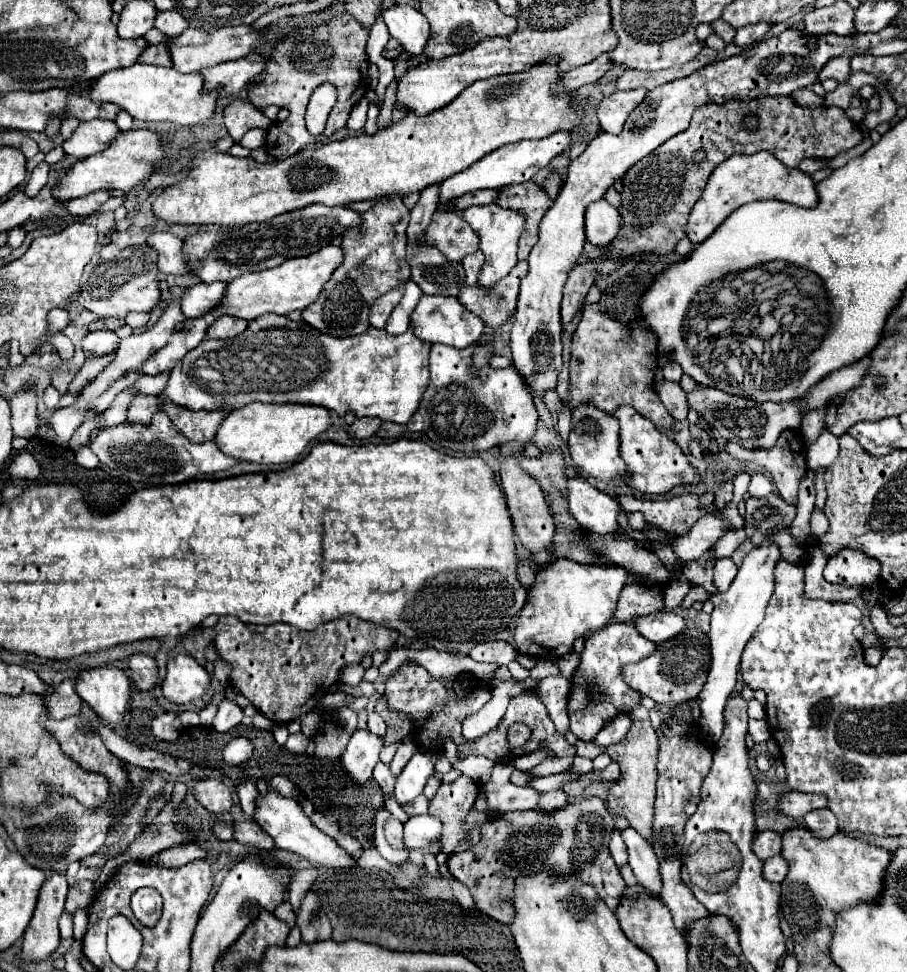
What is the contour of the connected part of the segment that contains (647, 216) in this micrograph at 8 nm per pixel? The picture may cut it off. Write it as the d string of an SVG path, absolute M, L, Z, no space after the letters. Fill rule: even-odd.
M761 97L751 101L729 101L729 103L707 103L693 113L687 131L665 141L657 151L649 153L645 159L637 161L623 175L621 191L621 229L613 243L607 247L607 259L597 265L589 261L587 265L575 265L569 271L567 283L563 287L561 319L567 325L573 315L581 309L589 287L597 277L607 277L621 267L621 259L639 255L643 251L655 255L667 255L675 249L677 241L685 237L687 219L693 205L699 201L707 177L711 171L735 153L755 153L769 151L783 165L797 167L803 159L833 159L841 151L849 151L863 141L863 131L853 123L843 109L821 105L817 109L801 107L791 97ZM747 115L757 117L757 129L749 131L743 127ZM703 149L705 159L693 163L693 153Z

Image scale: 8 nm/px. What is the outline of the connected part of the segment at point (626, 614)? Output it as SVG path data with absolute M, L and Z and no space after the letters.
M633 575L633 581L641 583L643 587L625 587L625 591L621 591L617 609L613 611L613 619L619 623L629 623L635 615L649 615L663 609L665 589L653 589L659 585L659 581L637 575Z

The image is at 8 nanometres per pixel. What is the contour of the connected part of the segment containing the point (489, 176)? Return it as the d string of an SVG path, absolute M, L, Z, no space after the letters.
M557 131L545 139L535 139L535 141L521 141L521 143L513 143L509 147L499 147L497 151L485 155L483 159L479 159L477 163L473 163L469 169L445 179L441 183L441 193L439 193L439 211L449 209L449 201L457 199L459 195L465 195L469 191L475 189L491 189L493 185L505 187L509 183L525 183L529 181L539 169L547 167L551 163L553 157L561 155L563 151L567 151L571 147L571 133L569 131Z

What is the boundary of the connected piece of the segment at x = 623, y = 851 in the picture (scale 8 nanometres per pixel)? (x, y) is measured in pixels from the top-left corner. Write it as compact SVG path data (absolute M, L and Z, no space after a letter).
M615 829L613 835L611 835L611 841L609 841L609 851L611 851L611 857L615 859L617 865L623 865L627 863L627 847L621 839L621 833Z

